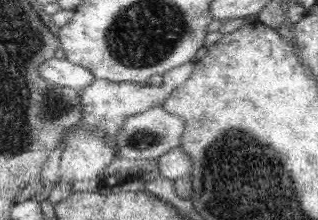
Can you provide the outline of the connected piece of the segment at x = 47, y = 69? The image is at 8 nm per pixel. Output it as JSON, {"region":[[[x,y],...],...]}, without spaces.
{"region":[[[55,57],[40,65],[40,76],[53,85],[72,88],[74,91],[83,90],[94,79],[89,69]]]}

